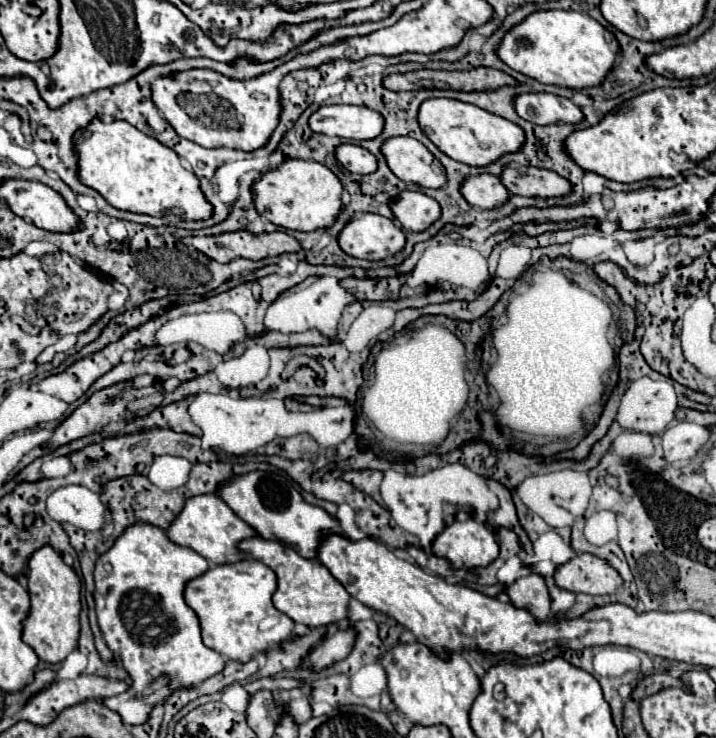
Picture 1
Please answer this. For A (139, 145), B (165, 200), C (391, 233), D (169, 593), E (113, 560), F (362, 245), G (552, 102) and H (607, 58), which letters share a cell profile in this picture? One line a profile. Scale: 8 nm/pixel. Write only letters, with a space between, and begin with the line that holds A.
A B
C F
D E
G
H

